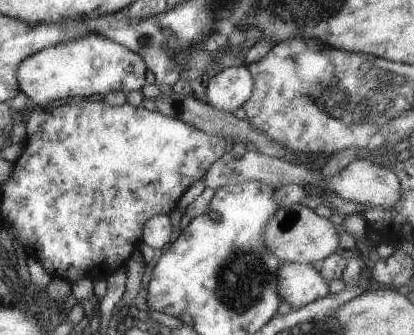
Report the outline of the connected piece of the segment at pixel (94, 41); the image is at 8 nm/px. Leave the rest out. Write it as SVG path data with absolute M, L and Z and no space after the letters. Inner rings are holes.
M86 34L26 56L16 68L16 78L18 90L28 100L38 105L51 105L61 98L101 98L116 90L125 94L131 90L140 91L146 82L146 69L140 55L126 46L96 34Z

